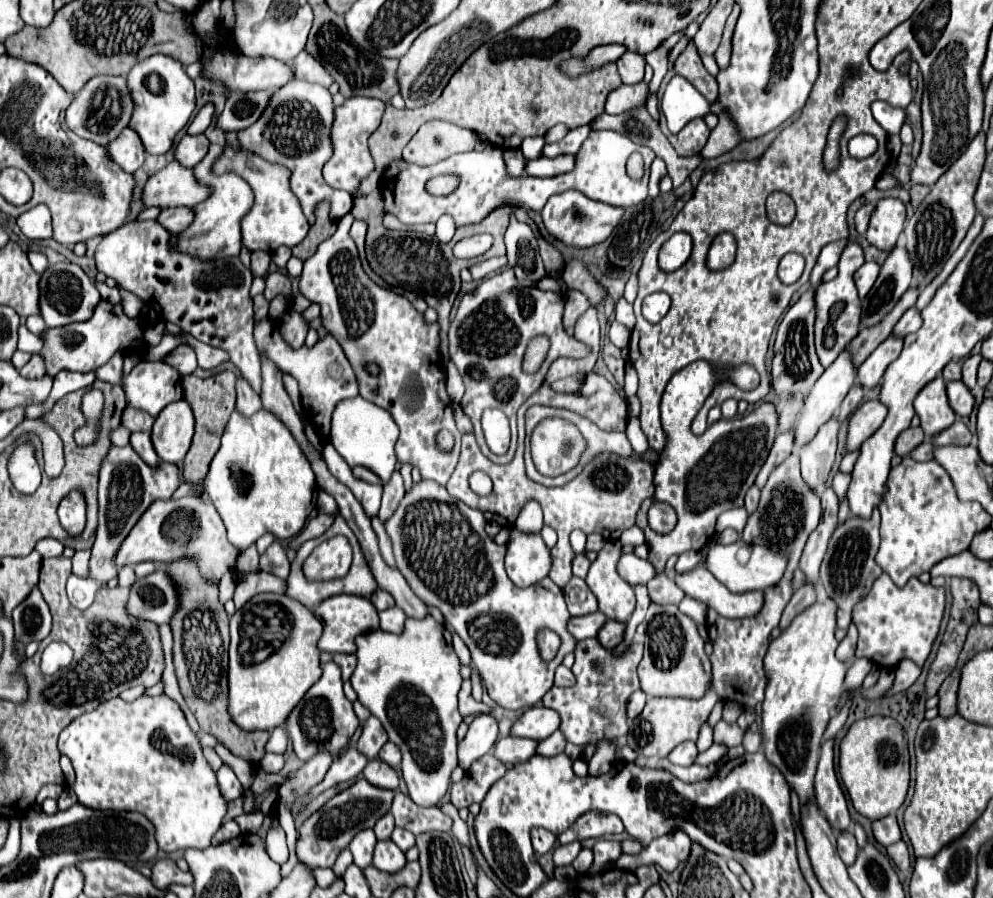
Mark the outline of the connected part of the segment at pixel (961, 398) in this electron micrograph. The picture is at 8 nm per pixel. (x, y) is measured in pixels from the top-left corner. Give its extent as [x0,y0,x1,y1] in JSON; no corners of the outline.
[947,381,973,417]

